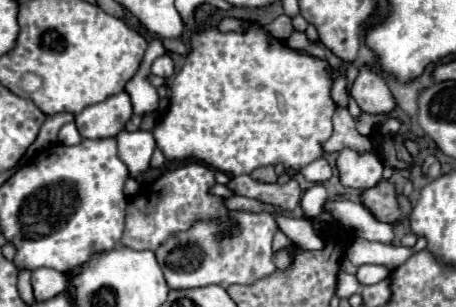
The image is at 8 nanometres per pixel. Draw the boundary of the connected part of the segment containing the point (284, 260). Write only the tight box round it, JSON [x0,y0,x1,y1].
[273,242,301,270]

